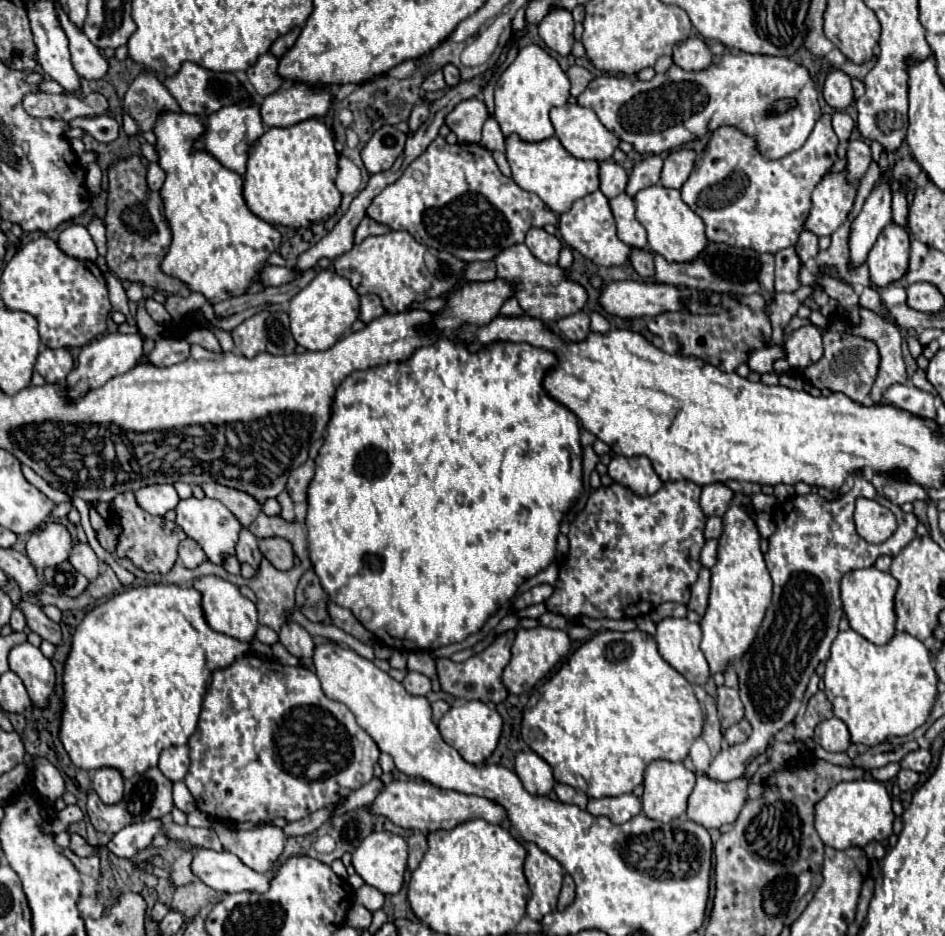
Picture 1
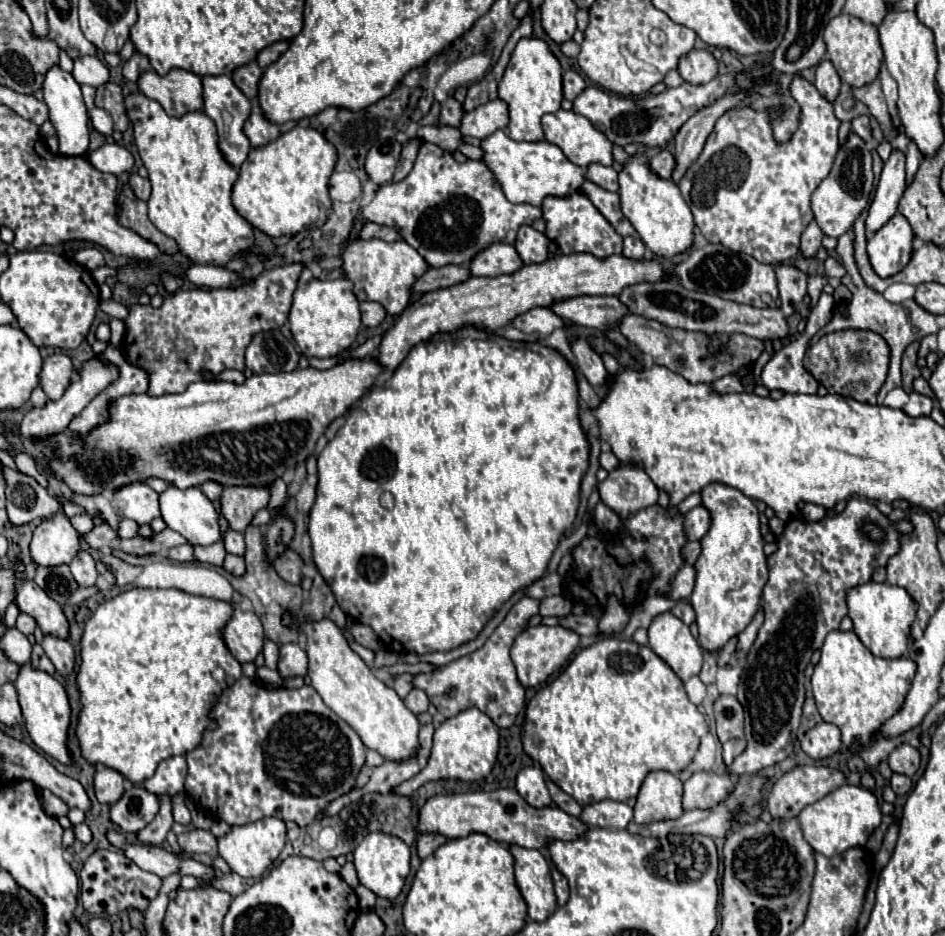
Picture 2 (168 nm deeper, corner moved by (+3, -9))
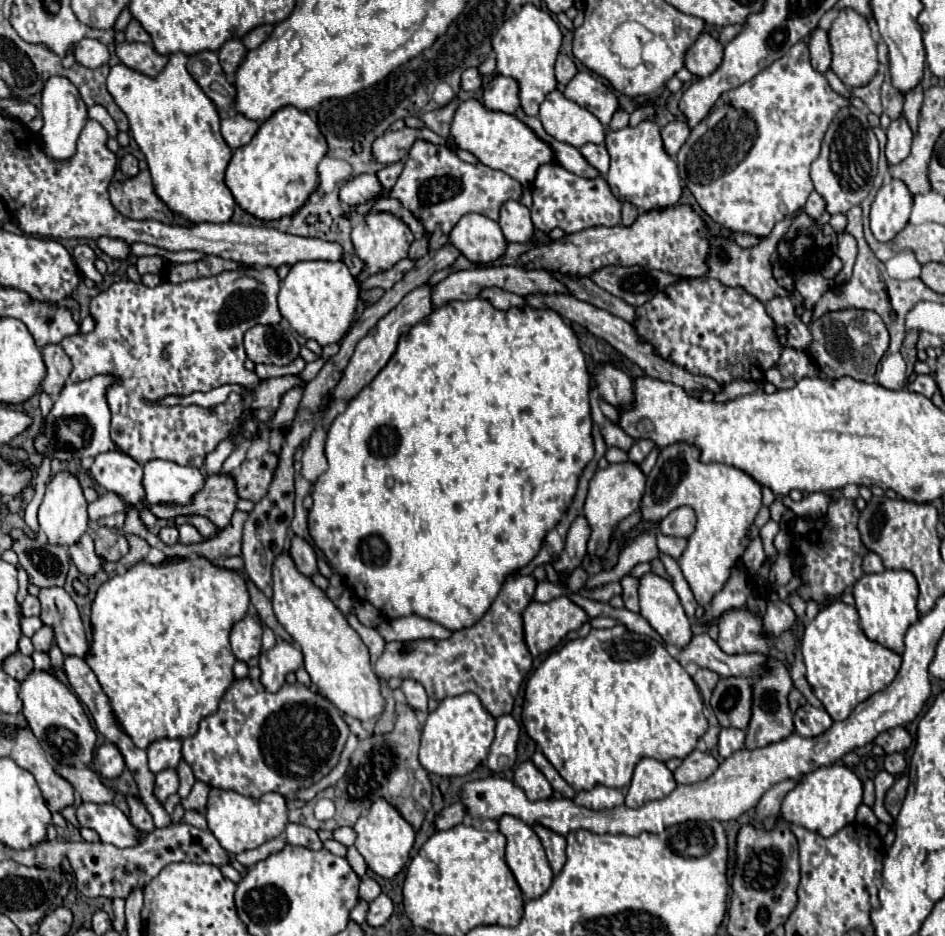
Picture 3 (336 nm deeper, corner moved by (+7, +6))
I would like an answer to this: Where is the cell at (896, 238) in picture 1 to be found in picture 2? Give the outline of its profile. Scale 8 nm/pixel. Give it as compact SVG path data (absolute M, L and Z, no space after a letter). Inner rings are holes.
M896 213L884 227L868 239L868 257L880 277L902 271L912 257L912 227L908 219Z

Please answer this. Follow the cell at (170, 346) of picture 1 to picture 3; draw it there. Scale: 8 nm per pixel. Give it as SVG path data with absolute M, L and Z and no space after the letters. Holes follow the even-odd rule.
M98 374L84 382L68 382L48 414L46 434L36 438L36 450L42 456L58 460L84 460L104 452L120 452L110 438L110 408L106 392L120 380L112 374Z

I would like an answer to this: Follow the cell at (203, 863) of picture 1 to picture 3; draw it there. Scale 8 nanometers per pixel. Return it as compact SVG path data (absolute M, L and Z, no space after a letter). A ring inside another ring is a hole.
M84 802L82 806L76 808L76 818L80 826L96 830L102 842L114 844L116 848L128 848L128 846L142 844L140 830L114 804Z

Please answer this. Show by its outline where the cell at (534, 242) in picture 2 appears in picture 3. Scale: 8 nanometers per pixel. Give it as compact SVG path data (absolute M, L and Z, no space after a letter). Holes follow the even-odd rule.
M508 200L500 210L498 220L504 236L508 242L530 242L534 236L534 224L530 220L530 210L520 202Z

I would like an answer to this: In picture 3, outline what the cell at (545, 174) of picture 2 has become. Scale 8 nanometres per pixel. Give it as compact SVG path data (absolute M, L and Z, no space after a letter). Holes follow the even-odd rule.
M466 100L458 106L450 134L454 136L458 148L472 152L484 166L502 170L504 174L518 180L522 186L534 182L536 172L542 164L556 162L552 146L542 140L532 128L528 128L520 118L504 112L490 112L478 100Z

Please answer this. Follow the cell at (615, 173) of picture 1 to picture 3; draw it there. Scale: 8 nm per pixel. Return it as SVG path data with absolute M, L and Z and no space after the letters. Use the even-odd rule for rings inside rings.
M584 144L580 148L580 152L602 176L606 176L608 166L610 166L610 156L608 156L608 150L602 144L600 146L598 144Z

